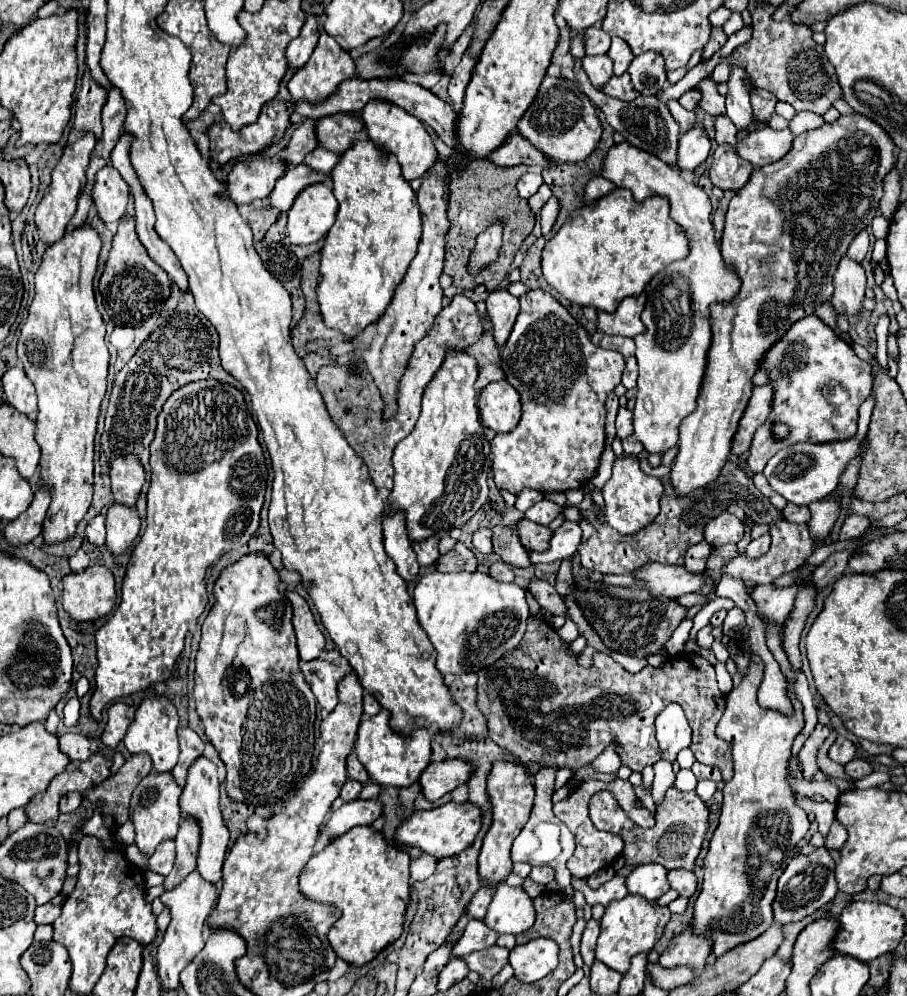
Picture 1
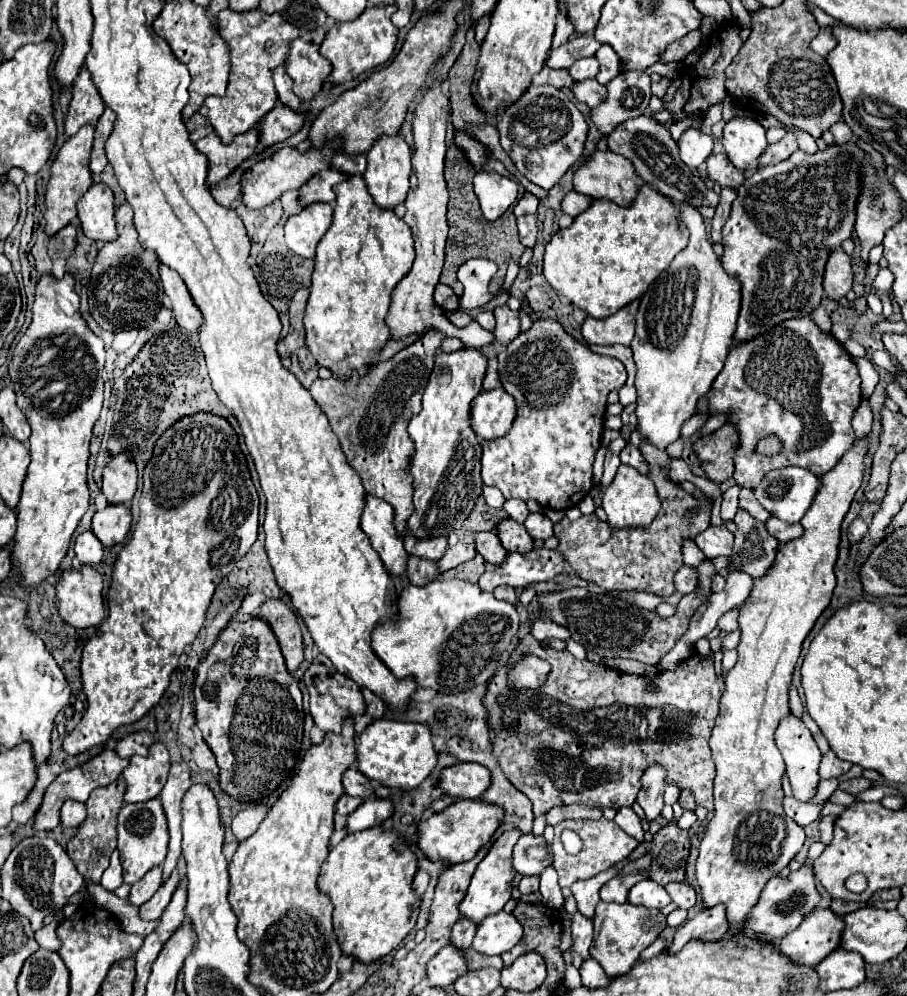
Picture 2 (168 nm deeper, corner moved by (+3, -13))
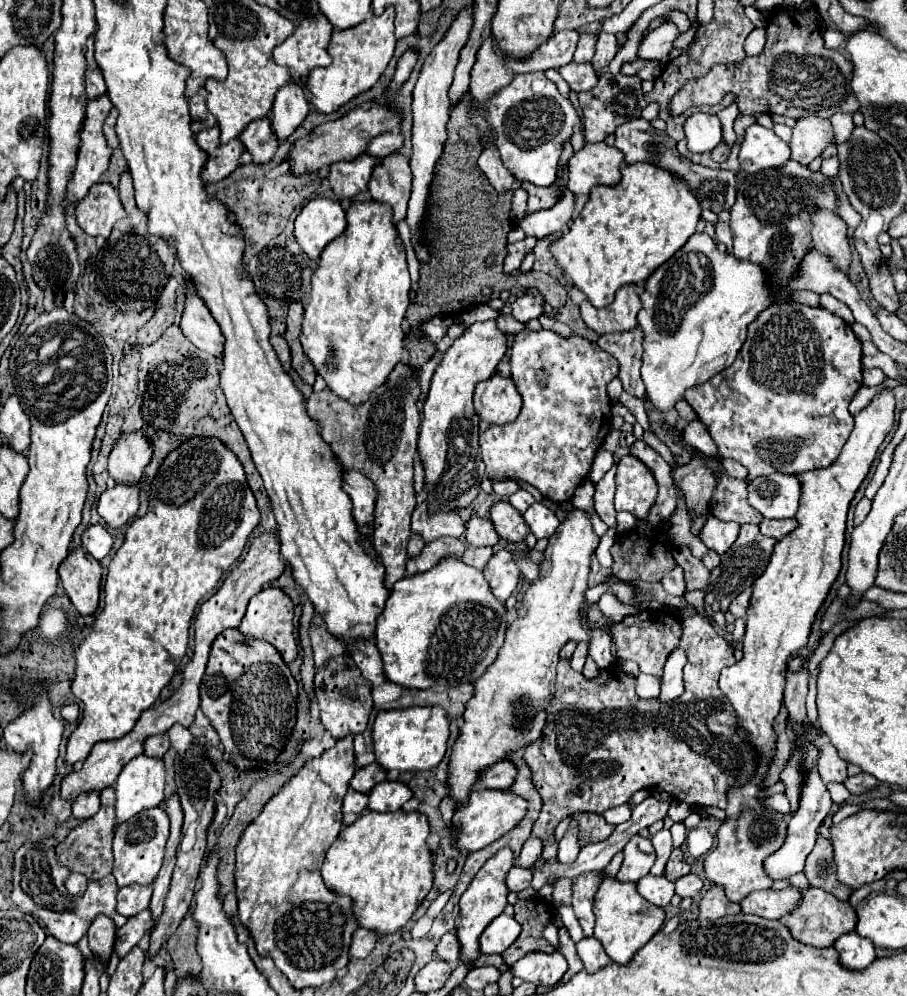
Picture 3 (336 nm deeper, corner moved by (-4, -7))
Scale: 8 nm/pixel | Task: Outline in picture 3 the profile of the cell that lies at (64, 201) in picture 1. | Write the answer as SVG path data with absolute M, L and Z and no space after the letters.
M107 96L87 100L87 116L81 130L77 168L67 186L65 206L69 206L71 202L79 202L109 166L109 156L113 150L105 142L103 122L111 108L113 104L107 100Z

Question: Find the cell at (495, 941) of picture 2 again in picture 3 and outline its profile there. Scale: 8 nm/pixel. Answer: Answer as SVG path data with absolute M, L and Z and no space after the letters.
M497 916L481 934L479 944L483 954L503 954L519 936L521 926L513 916Z

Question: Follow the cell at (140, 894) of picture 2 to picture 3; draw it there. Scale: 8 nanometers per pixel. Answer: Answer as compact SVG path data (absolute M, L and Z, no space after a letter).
M129 886L129 888L121 888L117 892L117 908L115 912L131 918L135 914L139 914L141 910L145 910L149 906L151 900L151 886L139 888L139 886Z

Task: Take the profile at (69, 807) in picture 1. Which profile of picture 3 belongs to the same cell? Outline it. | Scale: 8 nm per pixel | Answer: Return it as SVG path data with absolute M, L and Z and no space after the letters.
M85 792L73 800L73 816L87 820L99 810L99 792Z

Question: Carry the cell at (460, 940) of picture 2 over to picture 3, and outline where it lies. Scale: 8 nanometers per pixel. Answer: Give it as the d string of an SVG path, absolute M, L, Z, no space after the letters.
M447 932L441 938L441 942L437 944L437 958L449 962L451 966L457 964L457 960L459 960L459 942L457 942L453 932Z

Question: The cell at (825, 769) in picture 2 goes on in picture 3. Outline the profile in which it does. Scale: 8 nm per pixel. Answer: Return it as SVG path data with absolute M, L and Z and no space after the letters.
M831 744L821 748L819 760L817 760L817 770L825 784L843 782L847 778L847 762L839 758L837 750Z

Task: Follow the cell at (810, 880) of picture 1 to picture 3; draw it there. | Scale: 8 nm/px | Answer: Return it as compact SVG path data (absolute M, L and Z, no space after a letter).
M785 888L781 892L775 890L761 890L749 894L743 902L741 908L745 914L755 914L767 920L779 920L787 912L791 912L795 906L799 906L801 894L799 888Z

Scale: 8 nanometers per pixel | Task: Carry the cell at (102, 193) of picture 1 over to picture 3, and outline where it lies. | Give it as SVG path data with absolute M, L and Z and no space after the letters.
M95 184L89 194L77 202L77 224L89 236L109 238L115 222L125 218L125 210L117 196L117 190L111 184Z

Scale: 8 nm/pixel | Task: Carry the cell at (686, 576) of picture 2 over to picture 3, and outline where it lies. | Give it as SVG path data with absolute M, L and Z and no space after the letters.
M679 566L673 568L671 574L667 574L663 580L661 580L663 588L667 594L671 596L683 596L685 594L685 580L683 580L683 570Z

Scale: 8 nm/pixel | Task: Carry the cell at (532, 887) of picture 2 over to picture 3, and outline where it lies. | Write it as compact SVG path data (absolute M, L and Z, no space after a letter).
M517 866L511 868L511 872L507 874L507 880L505 880L507 890L511 890L511 892L519 892L519 890L527 888L529 882L531 882L531 870L523 870Z

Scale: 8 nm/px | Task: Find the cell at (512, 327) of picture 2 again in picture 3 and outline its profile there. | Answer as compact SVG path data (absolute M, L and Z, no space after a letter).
M525 294L525 296L519 296L511 308L513 308L513 316L519 320L519 322L529 322L533 318L539 318L543 314L543 296L531 296L531 294Z

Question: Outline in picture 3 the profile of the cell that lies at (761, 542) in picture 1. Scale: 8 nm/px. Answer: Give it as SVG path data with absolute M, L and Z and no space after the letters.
M681 648L671 652L671 656L665 664L663 678L661 678L661 692L657 696L659 702L671 702L671 700L679 698L679 694L683 692L683 666L685 666L685 662L687 662L687 658L685 658L685 652L681 652Z

